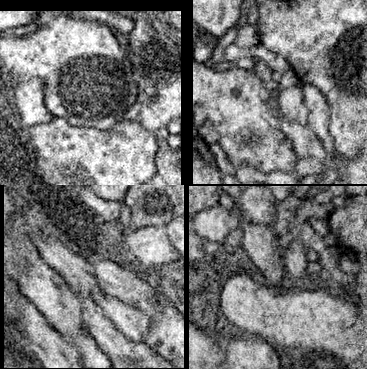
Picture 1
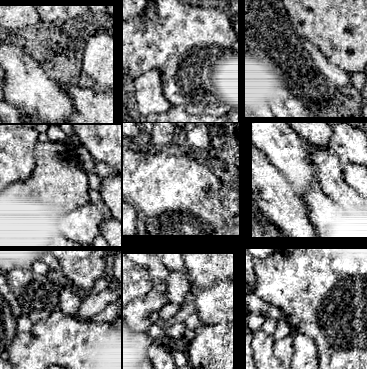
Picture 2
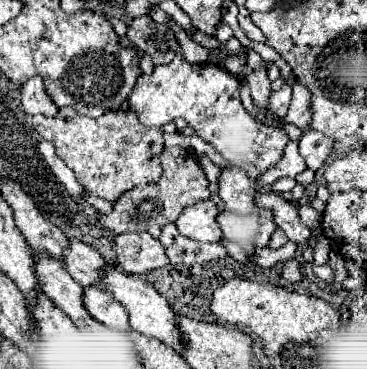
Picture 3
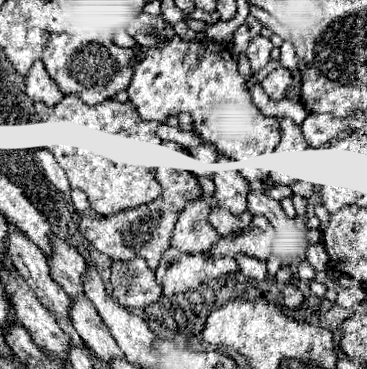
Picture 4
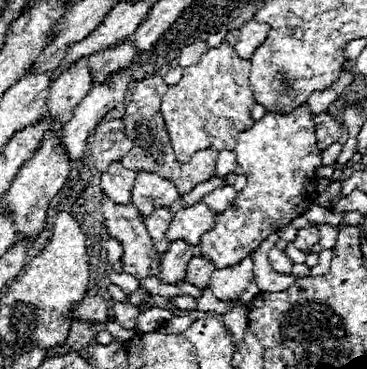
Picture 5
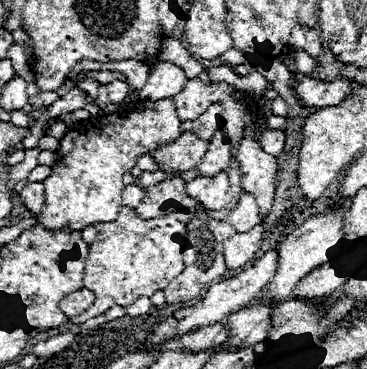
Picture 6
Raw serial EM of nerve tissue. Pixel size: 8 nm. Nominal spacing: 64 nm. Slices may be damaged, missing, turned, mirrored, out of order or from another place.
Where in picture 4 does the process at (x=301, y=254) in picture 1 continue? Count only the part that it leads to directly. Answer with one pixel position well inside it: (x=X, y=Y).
(x=293, y=299)

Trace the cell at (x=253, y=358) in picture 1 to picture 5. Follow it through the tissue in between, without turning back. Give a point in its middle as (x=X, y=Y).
(x=39, y=180)

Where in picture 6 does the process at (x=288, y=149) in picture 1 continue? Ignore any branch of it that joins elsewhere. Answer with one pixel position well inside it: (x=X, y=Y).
(x=87, y=184)

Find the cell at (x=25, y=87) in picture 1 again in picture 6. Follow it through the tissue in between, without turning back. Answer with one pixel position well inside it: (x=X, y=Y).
(x=73, y=304)

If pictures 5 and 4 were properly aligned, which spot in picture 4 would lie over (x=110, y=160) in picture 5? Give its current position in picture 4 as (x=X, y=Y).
(x=149, y=285)

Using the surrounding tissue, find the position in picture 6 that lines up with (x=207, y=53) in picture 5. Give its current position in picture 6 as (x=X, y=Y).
(x=122, y=303)

